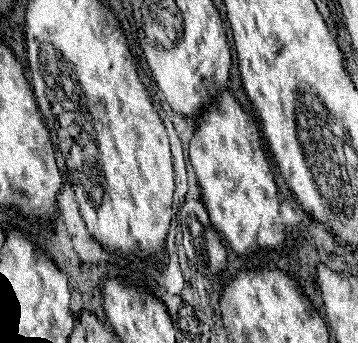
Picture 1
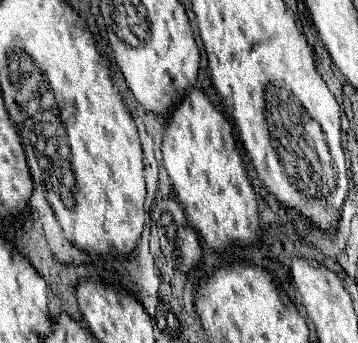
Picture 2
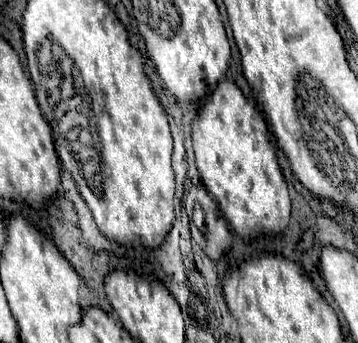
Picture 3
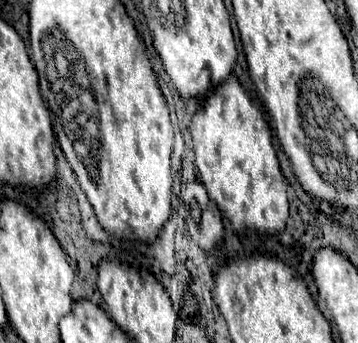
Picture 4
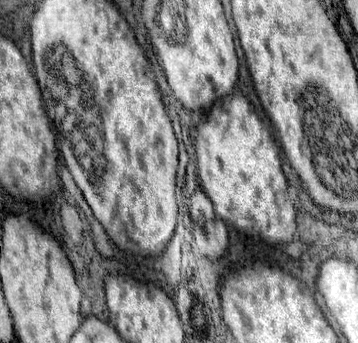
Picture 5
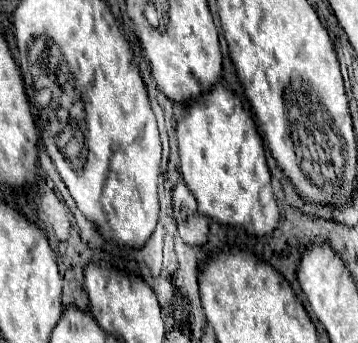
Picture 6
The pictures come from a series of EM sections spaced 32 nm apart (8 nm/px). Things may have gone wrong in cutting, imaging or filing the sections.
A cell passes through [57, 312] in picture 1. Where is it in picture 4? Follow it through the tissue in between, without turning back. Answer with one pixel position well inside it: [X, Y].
[36, 281]

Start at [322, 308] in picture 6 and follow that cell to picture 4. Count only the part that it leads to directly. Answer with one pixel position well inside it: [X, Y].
[352, 307]

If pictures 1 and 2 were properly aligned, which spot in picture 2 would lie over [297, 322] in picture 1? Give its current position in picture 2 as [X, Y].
[275, 319]

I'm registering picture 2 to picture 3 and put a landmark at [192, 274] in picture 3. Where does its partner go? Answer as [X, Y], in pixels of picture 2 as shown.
[161, 281]

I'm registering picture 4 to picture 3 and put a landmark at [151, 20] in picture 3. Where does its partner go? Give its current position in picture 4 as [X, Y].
[158, 16]

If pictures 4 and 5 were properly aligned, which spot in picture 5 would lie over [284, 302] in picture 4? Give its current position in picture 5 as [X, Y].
[292, 315]

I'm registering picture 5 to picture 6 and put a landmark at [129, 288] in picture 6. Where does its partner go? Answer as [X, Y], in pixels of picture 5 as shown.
[148, 295]

